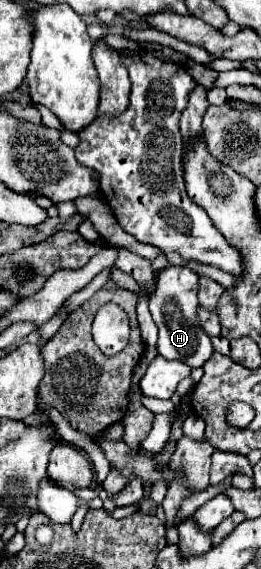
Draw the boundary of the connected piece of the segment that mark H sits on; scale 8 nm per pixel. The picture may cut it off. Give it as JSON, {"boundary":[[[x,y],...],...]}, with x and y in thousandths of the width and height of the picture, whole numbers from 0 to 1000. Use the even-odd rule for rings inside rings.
{"boundary":[[[648,467],[648,471],[632,471],[632,478],[609,482],[602,506],[571,524],[579,555],[609,576],[602,619],[640,633],[693,633],[693,636],[724,640],[732,647],[778,643],[785,633],[801,633],[801,626],[816,622],[808,594],[762,573],[762,559],[755,559],[755,541],[762,541],[755,492],[762,492],[762,485],[732,471]]]}

